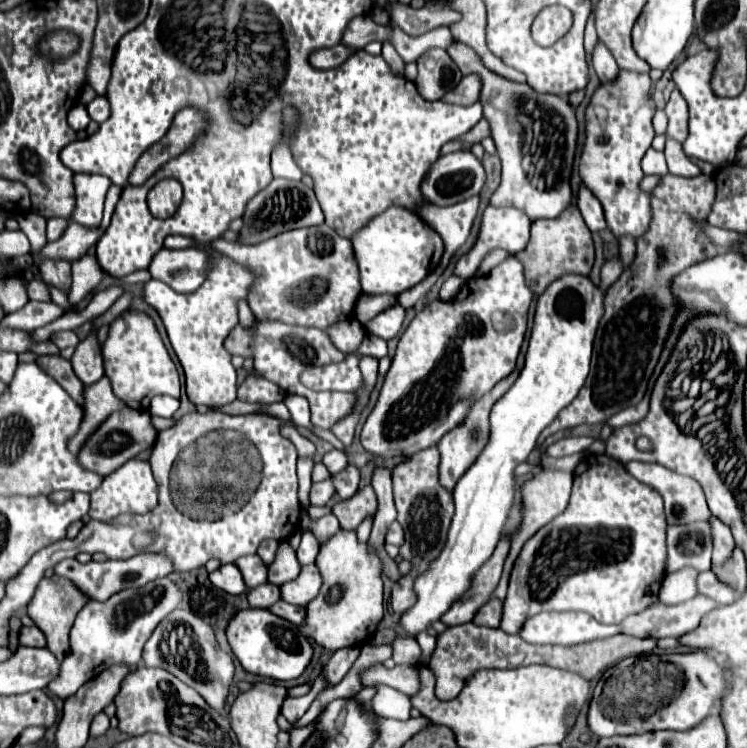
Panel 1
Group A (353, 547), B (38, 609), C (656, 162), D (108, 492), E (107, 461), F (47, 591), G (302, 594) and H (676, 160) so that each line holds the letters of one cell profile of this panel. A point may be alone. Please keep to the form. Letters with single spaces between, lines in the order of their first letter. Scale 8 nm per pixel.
A
B F
C
D
E
G
H

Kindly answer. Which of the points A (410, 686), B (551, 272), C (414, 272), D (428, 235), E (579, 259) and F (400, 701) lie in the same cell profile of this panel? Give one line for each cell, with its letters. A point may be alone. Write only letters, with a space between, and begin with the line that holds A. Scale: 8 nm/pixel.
A
B E
C D
F

